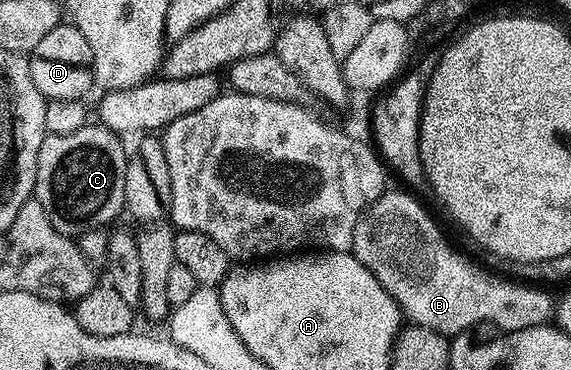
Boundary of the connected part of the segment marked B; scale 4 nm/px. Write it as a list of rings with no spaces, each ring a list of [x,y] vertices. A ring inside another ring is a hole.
[[[389,189],[364,211],[356,225],[351,253],[390,292],[411,325],[455,336],[483,322],[497,326],[497,331],[507,332],[542,326],[553,317],[554,298],[547,294],[547,289],[509,280],[485,269],[444,239],[423,204],[411,198],[416,196],[400,190]]]

